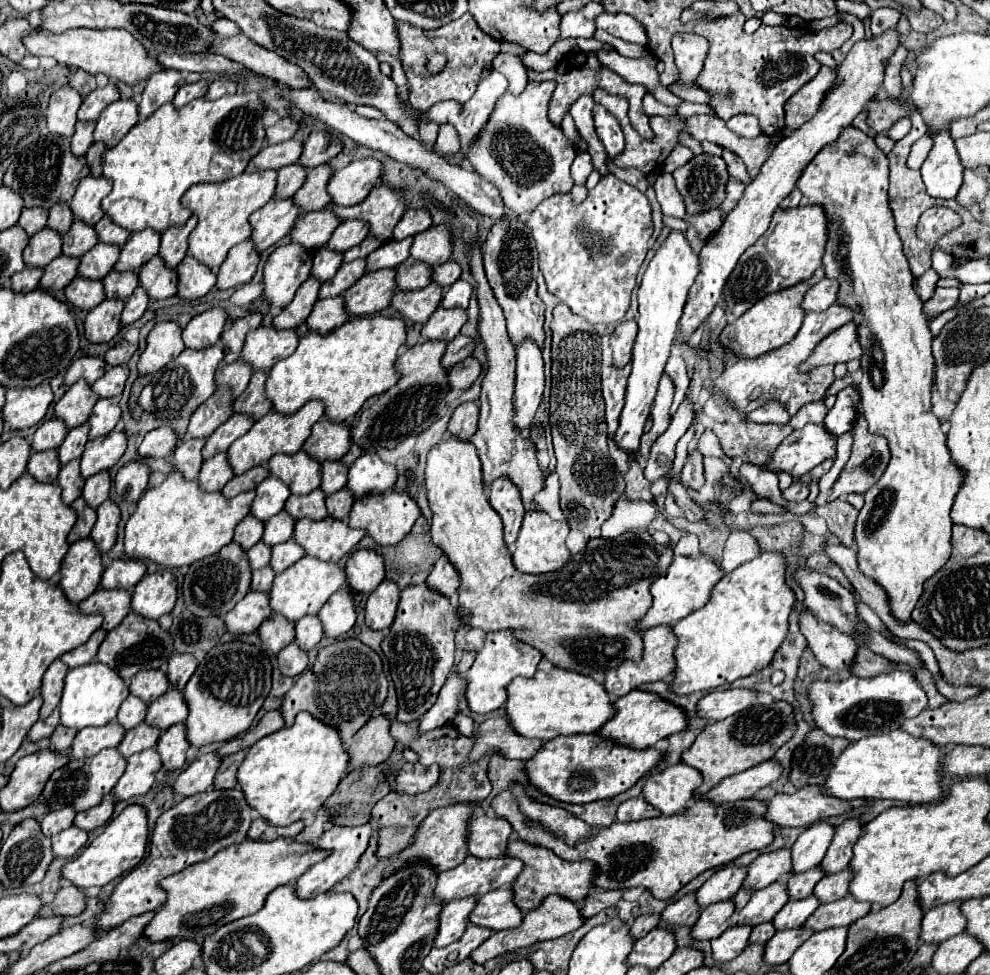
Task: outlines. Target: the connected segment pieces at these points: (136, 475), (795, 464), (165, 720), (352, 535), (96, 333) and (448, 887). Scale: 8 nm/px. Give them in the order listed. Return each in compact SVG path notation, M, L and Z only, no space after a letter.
M129 462L119 468L115 478L117 494L127 502L137 502L147 488L149 482L149 466L145 462Z
M807 424L803 430L793 430L781 442L767 468L773 472L785 470L799 478L827 458L835 458L835 448L837 440L823 428L823 424Z
M167 690L163 696L159 696L155 702L149 704L145 724L167 730L173 724L185 722L185 718L187 718L187 704L183 702L183 694Z
M301 518L295 522L293 538L305 550L307 556L325 560L325 562L339 562L347 556L353 546L365 536L363 530L349 528L345 522L335 518L323 520L309 520Z
M103 300L99 306L89 310L85 318L85 338L93 344L109 342L119 332L119 316L123 310L121 300Z
M467 856L465 862L459 864L457 868L439 874L435 896L443 902L451 902L451 900L457 900L457 898L473 896L473 894L483 896L489 890L513 886L513 882L517 880L521 870L523 870L523 862L517 860L517 858L511 858L511 856L501 856L501 858L491 858L491 860L477 860L475 856Z

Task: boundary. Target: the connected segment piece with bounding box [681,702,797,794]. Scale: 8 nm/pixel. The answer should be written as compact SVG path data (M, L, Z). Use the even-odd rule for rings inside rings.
M775 702L769 706L755 704L743 712L737 712L735 716L705 726L705 730L695 738L693 746L683 752L681 760L703 774L705 782L697 788L697 794L705 794L727 776L739 774L773 758L775 752L795 736L795 730L795 712L789 702Z

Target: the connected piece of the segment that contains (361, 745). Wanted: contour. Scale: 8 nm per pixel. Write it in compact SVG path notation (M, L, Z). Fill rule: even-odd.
M385 714L373 716L371 720L367 720L367 724L353 736L349 744L349 756L351 756L349 770L363 764L375 766L389 758L395 746L395 740L391 738L389 728L391 728L391 720Z

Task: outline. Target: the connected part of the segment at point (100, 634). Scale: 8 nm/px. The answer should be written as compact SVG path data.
M99 628L99 630L87 640L87 644L75 648L73 652L63 654L63 656L61 656L61 662L65 662L69 668L77 668L77 666L83 666L83 664L87 664L87 662L93 662L93 660L95 660L95 654L97 654L97 648L99 648L99 644L103 642L103 638L105 638L105 630Z

